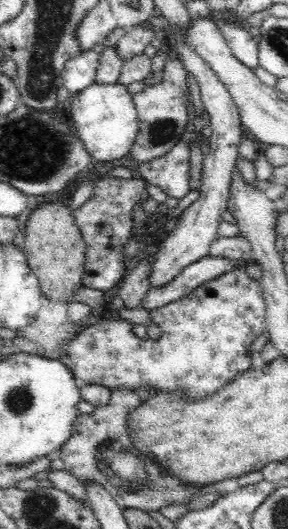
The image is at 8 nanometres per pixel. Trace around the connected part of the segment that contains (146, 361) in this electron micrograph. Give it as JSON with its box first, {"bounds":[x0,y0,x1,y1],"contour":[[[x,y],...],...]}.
{"bounds":[60,267,266,400],"contour":[[[241,267],[240,269],[235,269],[231,272],[226,272],[213,280],[208,280],[205,284],[198,286],[193,292],[190,292],[187,296],[182,296],[179,300],[174,300],[165,306],[161,306],[159,308],[155,308],[151,311],[151,315],[154,320],[154,324],[160,328],[161,336],[154,339],[139,339],[133,331],[131,331],[132,323],[124,320],[123,318],[119,319],[109,319],[103,320],[95,325],[91,325],[83,329],[66,347],[65,352],[60,356],[60,361],[68,367],[70,372],[72,372],[72,376],[76,378],[77,382],[82,381],[89,384],[97,384],[103,385],[112,392],[115,391],[118,387],[125,387],[127,389],[135,389],[141,387],[142,385],[147,385],[147,387],[151,387],[151,389],[155,389],[153,392],[159,391],[167,391],[167,392],[184,392],[186,396],[190,396],[192,400],[197,400],[197,398],[203,398],[203,396],[207,396],[207,394],[213,394],[213,392],[217,392],[221,386],[228,384],[231,380],[234,380],[239,374],[239,372],[243,372],[243,370],[249,370],[251,368],[251,344],[255,342],[255,338],[257,338],[263,330],[266,328],[266,306],[263,300],[263,291],[261,291],[261,285],[259,285],[259,281],[255,281],[251,279],[247,273],[245,273],[245,267]]]}

